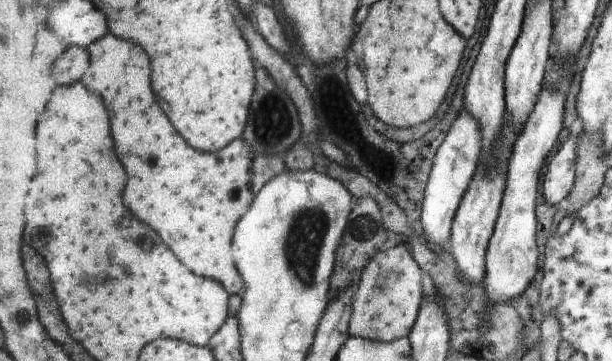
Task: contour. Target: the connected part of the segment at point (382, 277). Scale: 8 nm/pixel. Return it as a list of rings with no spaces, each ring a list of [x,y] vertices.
[[[402,244],[379,251],[371,258],[357,277],[359,285],[354,294],[348,327],[350,336],[384,343],[392,342],[392,338],[382,340],[382,310],[390,314],[390,336],[409,336],[412,333],[412,326],[417,322],[416,316],[419,316],[418,310],[421,310],[420,304],[423,304],[423,286],[420,286],[422,270],[418,266]]]

